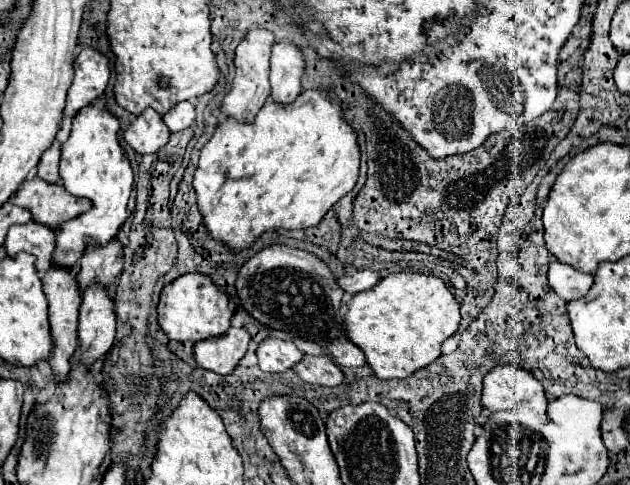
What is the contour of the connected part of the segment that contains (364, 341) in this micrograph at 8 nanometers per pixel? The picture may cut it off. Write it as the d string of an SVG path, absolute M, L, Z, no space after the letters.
M395 272L377 282L369 292L359 292L347 304L345 328L367 356L377 378L407 378L441 356L441 344L459 328L459 302L445 282L431 274Z

